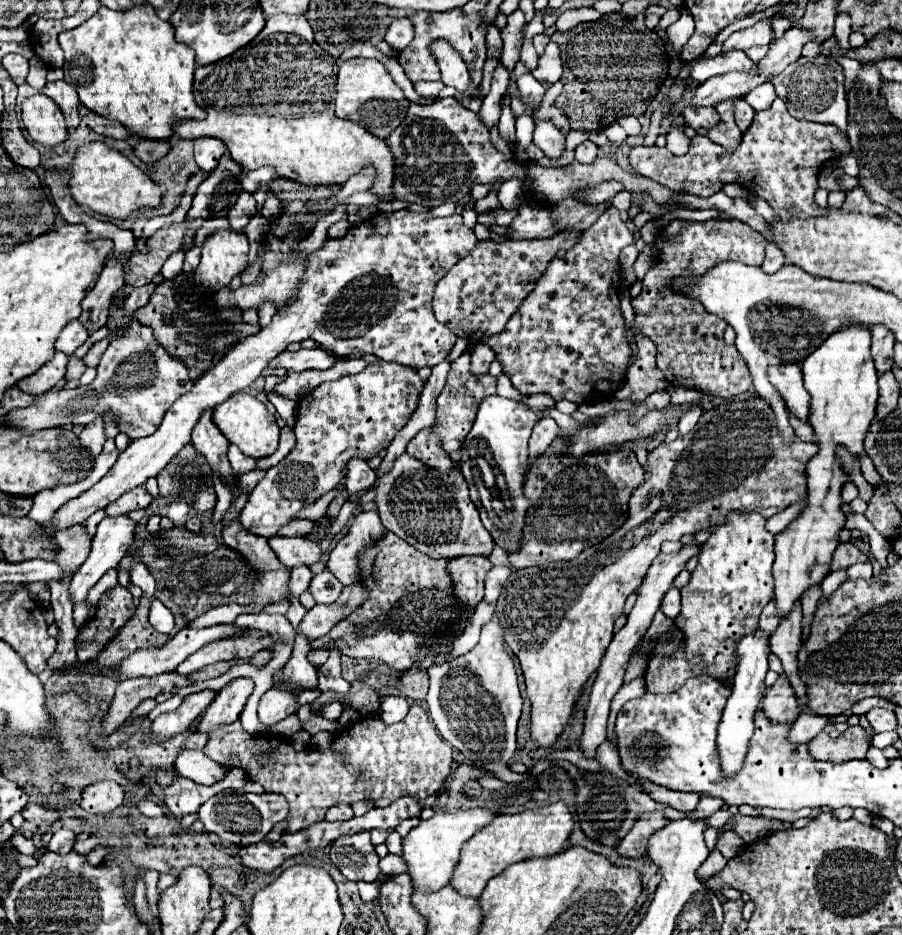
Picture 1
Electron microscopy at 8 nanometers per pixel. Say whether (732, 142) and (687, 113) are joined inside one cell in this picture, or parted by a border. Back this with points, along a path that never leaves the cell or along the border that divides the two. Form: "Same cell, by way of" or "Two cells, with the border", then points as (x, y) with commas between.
Two cells, with the border (708, 129), (715, 127), (720, 122), (720, 116), (718, 115), (716, 109), (714, 109), (714, 106)

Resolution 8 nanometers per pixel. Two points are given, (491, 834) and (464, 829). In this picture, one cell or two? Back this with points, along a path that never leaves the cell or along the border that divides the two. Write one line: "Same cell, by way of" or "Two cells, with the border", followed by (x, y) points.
Two cells, with the border (450, 884), (450, 879), (456, 870), (457, 862), (460, 862), (462, 847), (468, 842), (468, 839), (471, 839), (480, 829), (492, 823), (499, 815)

